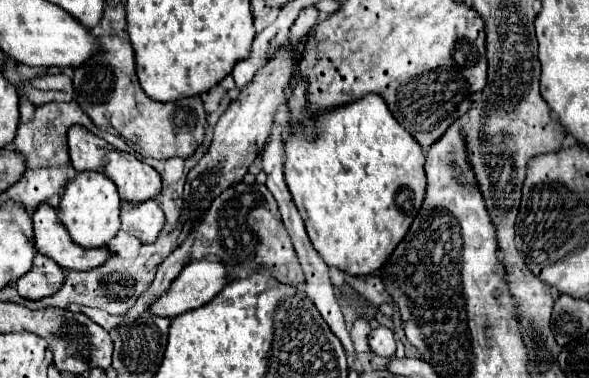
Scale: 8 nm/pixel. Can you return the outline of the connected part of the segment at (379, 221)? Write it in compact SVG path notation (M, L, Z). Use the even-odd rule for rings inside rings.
M367 95L359 101L339 107L337 111L327 111L327 115L319 115L317 119L311 119L311 127L303 127L301 131L311 131L311 139L309 139L309 133L297 133L285 141L285 181L287 181L287 187L293 195L293 201L299 209L303 221L305 221L311 245L315 247L315 251L321 255L321 259L329 267L337 267L337 269L345 271L347 275L371 275L371 273L379 271L383 267L383 263L387 263L387 259L391 257L391 251L401 243L403 235L409 231L417 211L421 209L423 197L425 197L425 169L423 169L425 155L423 155L419 143L415 143L415 139L411 139L411 135L399 123L395 123L391 111L387 109L387 103L383 99L379 99L379 95Z

